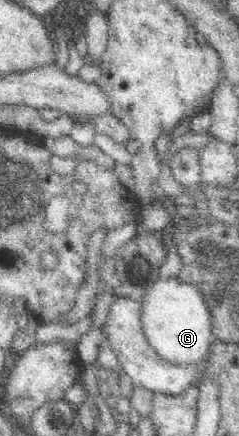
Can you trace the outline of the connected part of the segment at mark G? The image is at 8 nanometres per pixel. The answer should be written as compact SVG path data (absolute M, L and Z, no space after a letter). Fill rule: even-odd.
M158 278L149 285L140 300L140 323L151 350L173 366L201 366L213 341L210 333L210 310L197 286L179 278Z

